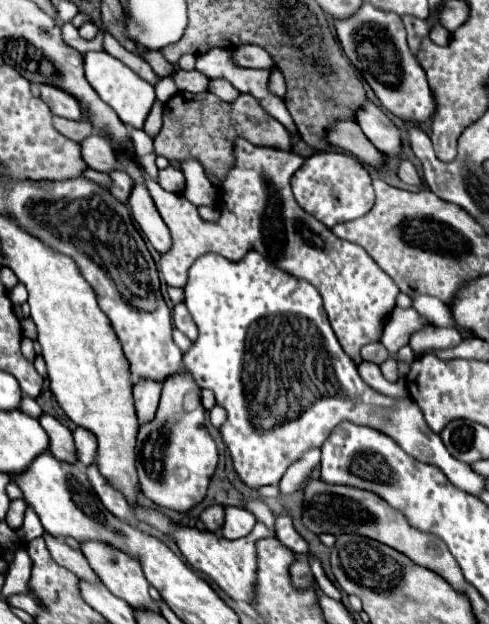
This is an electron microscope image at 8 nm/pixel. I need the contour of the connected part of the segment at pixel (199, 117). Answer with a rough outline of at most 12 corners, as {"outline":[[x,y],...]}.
{"outline":[[212,92],[166,102],[154,152],[196,158],[224,180],[236,136],[290,150],[256,98]]}

